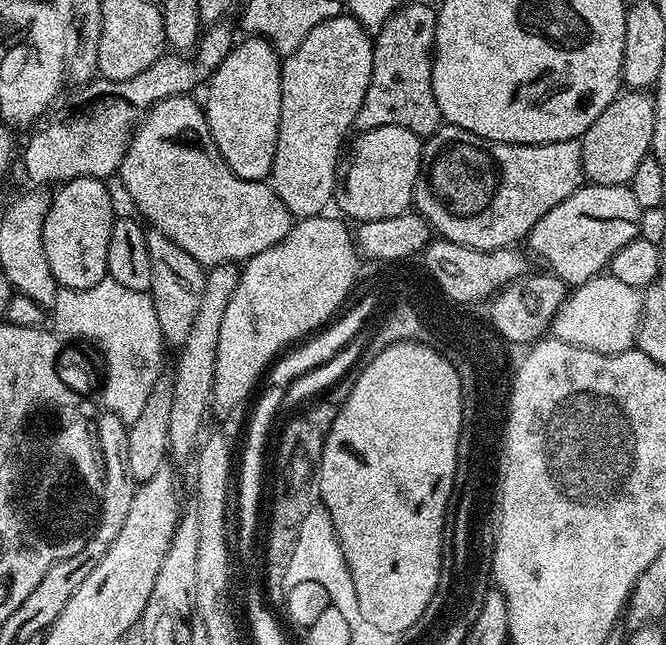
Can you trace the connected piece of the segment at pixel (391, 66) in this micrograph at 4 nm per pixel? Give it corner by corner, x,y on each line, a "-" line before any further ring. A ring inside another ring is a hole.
401,3
375,33
372,73
355,127
368,132
378,126
402,126
415,136
433,136
442,126
442,114
432,85
432,50
436,42
437,9
428,4

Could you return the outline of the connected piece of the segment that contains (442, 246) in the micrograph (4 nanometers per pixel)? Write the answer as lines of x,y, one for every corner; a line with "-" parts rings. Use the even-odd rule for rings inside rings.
436,238
425,246
422,261
424,260
424,268
428,271
429,278
440,287
440,292
446,299
453,300
456,304
476,304
479,300
487,301
501,288
529,271
529,257
523,251
516,251
515,247
511,247
499,248
493,252
479,252

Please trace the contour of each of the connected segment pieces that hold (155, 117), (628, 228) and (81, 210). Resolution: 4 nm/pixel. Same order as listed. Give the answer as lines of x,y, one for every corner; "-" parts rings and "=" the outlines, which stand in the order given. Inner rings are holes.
191,95
171,96
165,100
158,101
151,108
147,109
139,117
138,123
132,133
132,141
128,143
126,154
120,163
118,173
118,181
122,187
128,191
128,196
132,199
132,204
141,212
139,215
143,217
155,231
166,234
166,238
170,238
170,242
174,242
178,246
182,246
182,250
186,250
186,254
190,254
190,258
194,258
205,269
217,268
220,264
235,264
247,262
254,254
262,254
262,250
270,250
270,246
274,246
278,242
282,242
282,238
286,238
286,234
292,229
294,217
289,212
287,206
276,196
276,190
271,183
261,182
259,180
243,180
238,174
234,174
234,170
230,170
228,163
220,157
220,151
216,148
216,143
212,141
210,134
210,126
208,119
204,116
204,109
199,103
192,101
=
585,183
570,198
558,202
554,210
538,218
526,237
527,251
533,257
536,255
548,267
545,269
565,284
582,285
601,275
611,265
614,254
639,237
641,211
628,184
=
74,178
59,185
56,197
51,197
42,226
42,245
50,272
60,288
86,290
108,276
110,230
114,223
108,186
98,178

